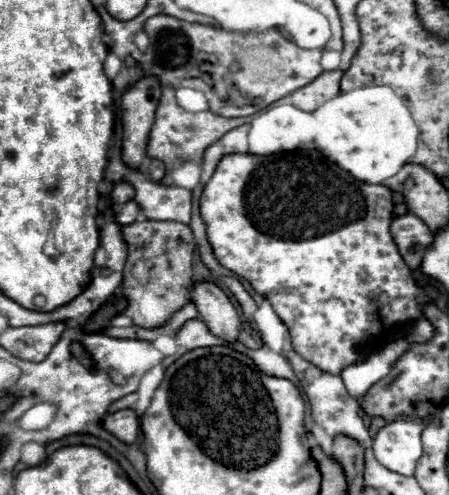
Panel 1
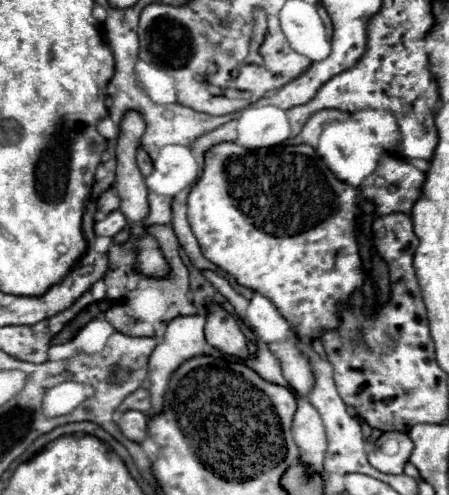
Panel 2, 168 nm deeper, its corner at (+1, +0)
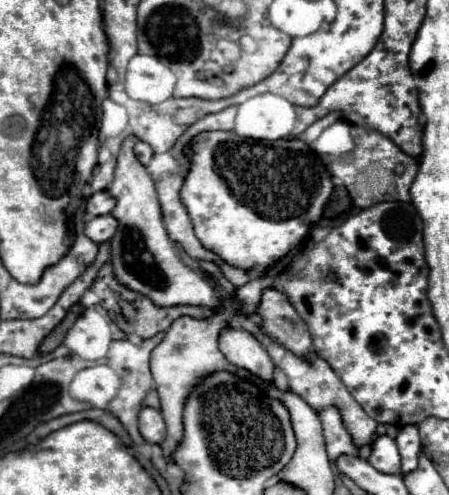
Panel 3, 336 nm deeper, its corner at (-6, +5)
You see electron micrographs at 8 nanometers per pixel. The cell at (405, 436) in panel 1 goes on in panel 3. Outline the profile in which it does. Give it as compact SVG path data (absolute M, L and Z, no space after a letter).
M381 435L375 441L373 453L369 457L369 463L381 471L381 473L389 473L389 475L399 475L399 467L401 467L401 457L397 451L397 443L395 439Z

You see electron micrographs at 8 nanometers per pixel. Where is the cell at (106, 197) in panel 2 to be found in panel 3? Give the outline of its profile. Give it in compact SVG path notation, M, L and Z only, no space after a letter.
M95 193L87 199L85 203L85 213L89 217L97 217L97 215L109 215L115 207L115 199L111 199L107 193Z

